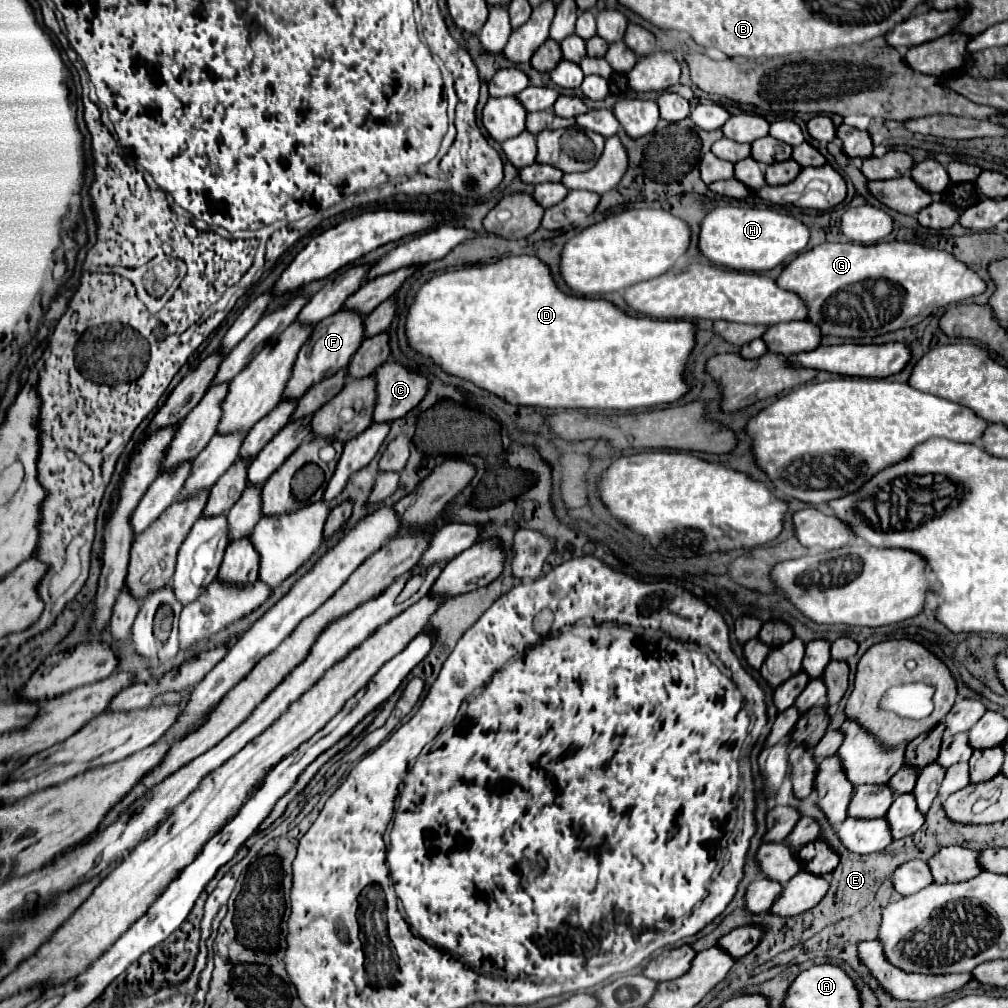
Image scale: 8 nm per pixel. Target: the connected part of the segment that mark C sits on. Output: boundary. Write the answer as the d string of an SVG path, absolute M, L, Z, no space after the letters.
M386 361L376 369L378 377L378 407L374 409L376 423L394 421L412 411L428 393L430 381L424 375L404 367L398 361Z

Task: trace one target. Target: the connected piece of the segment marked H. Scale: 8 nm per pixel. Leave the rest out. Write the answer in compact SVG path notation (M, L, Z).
M716 207L710 211L700 229L698 247L712 263L736 271L768 271L780 265L790 255L806 249L810 229L792 215L782 215L774 209L744 209L744 207Z

